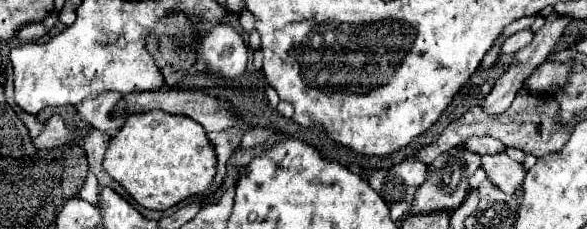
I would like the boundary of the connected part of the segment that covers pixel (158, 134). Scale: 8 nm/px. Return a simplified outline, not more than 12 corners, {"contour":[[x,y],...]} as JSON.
{"contour":[[130,113],[106,173],[142,207],[202,195],[216,151],[200,123]]}

